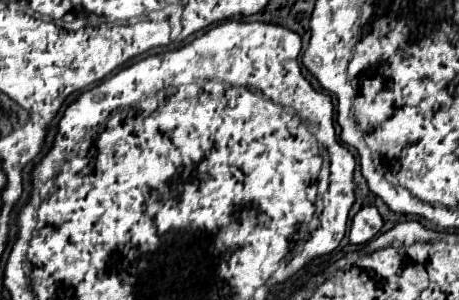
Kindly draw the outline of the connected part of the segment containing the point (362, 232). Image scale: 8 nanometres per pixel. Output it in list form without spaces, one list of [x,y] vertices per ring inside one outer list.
[[[363,205],[359,213],[351,221],[351,231],[349,231],[349,241],[355,245],[363,245],[371,241],[383,225],[383,219],[377,211],[375,205]]]

